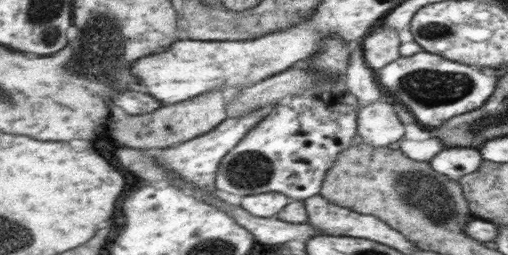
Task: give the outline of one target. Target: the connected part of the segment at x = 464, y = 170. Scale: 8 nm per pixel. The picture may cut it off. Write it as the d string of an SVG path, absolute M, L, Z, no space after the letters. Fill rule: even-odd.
M448 147L436 154L428 164L434 166L434 170L440 174L458 181L462 176L478 170L480 162L482 162L480 154L476 150L472 150L472 148Z

